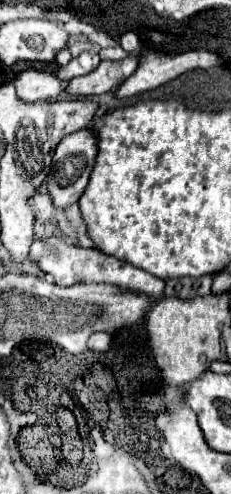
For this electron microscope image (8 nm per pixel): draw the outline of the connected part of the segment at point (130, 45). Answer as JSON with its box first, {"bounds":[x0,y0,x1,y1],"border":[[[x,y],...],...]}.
{"bounds":[120,32,142,52],"border":[[[126,32],[126,34],[122,36],[120,44],[122,44],[122,48],[124,48],[126,52],[138,52],[138,50],[142,48],[142,46],[140,46],[140,40],[138,40],[138,36],[136,36],[134,32]]]}

